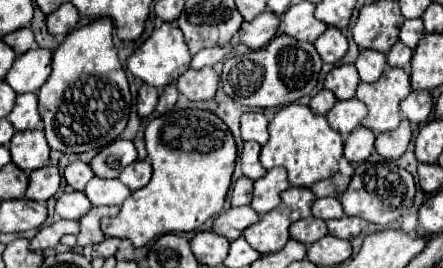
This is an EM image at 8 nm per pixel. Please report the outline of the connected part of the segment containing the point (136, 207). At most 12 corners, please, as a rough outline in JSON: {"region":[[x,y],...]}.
{"region":[[202,109],[152,119],[150,183],[102,219],[134,247],[218,215],[236,165]]}

